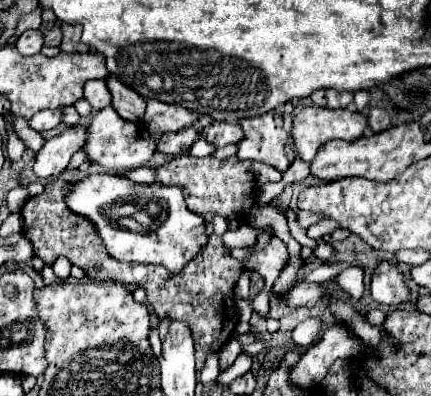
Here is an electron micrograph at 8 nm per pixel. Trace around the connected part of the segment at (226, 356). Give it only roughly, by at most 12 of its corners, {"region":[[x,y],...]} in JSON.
{"region":[[236,339],[228,342],[219,354],[220,371],[230,367],[241,352]]}

